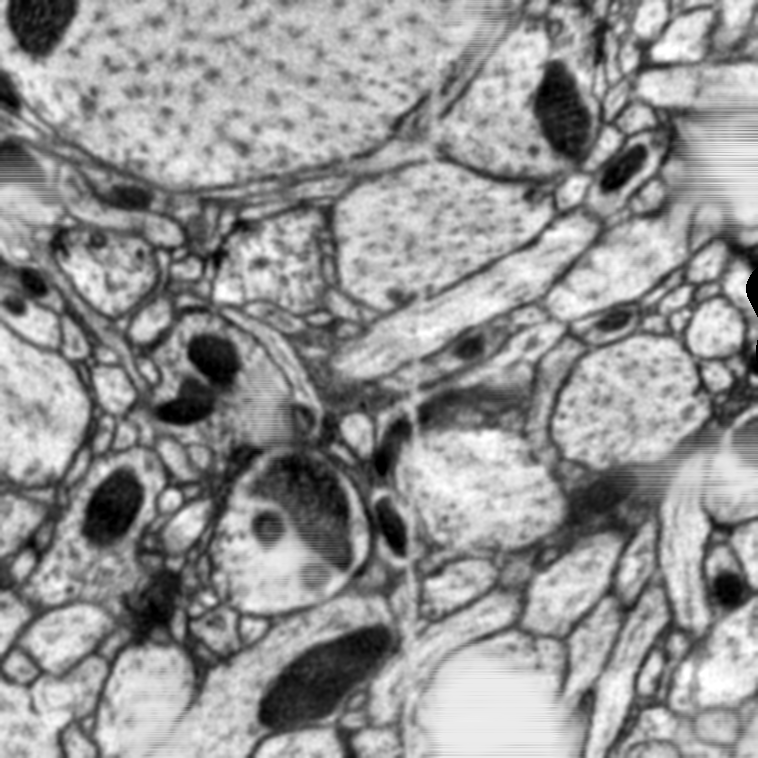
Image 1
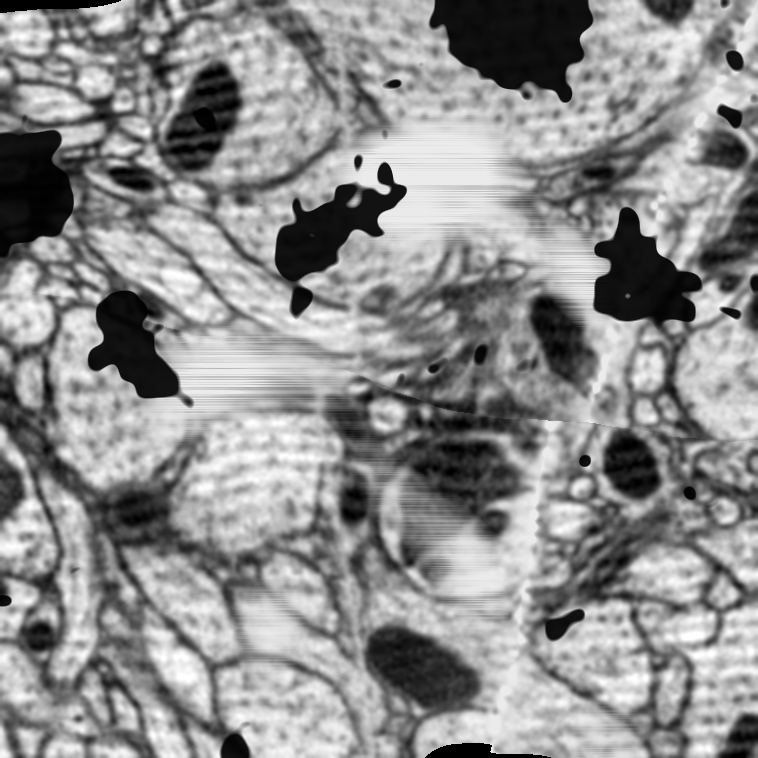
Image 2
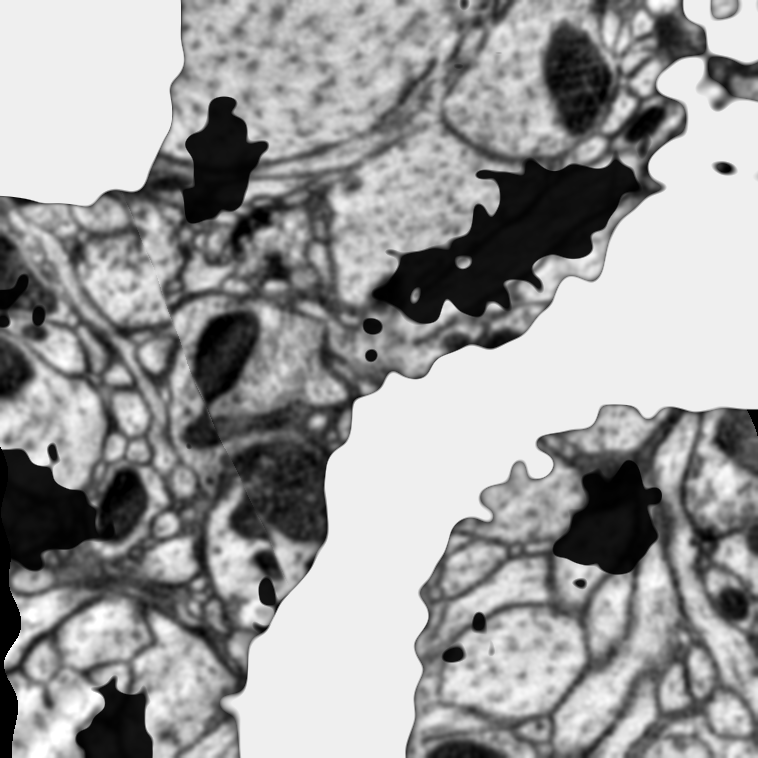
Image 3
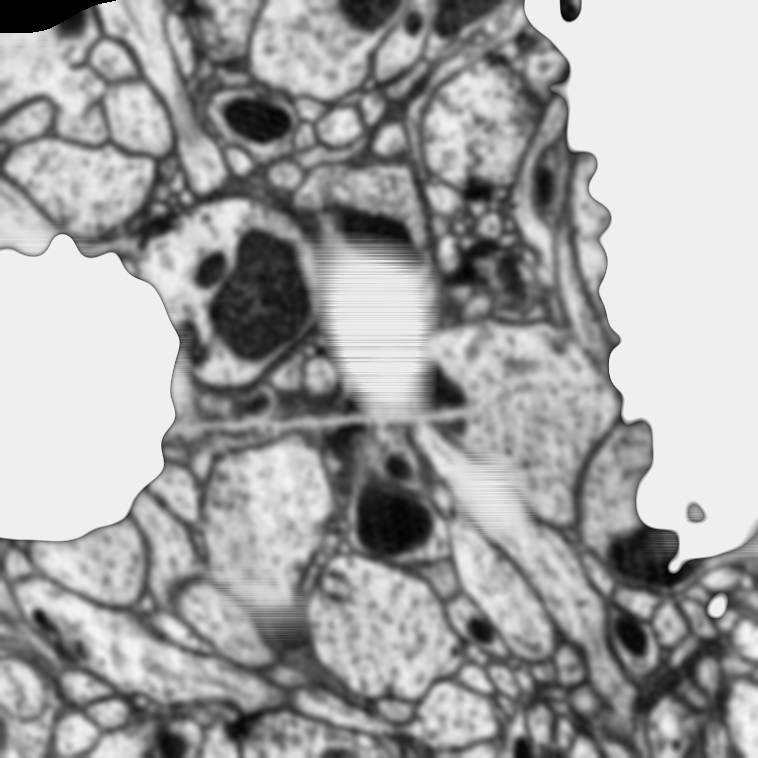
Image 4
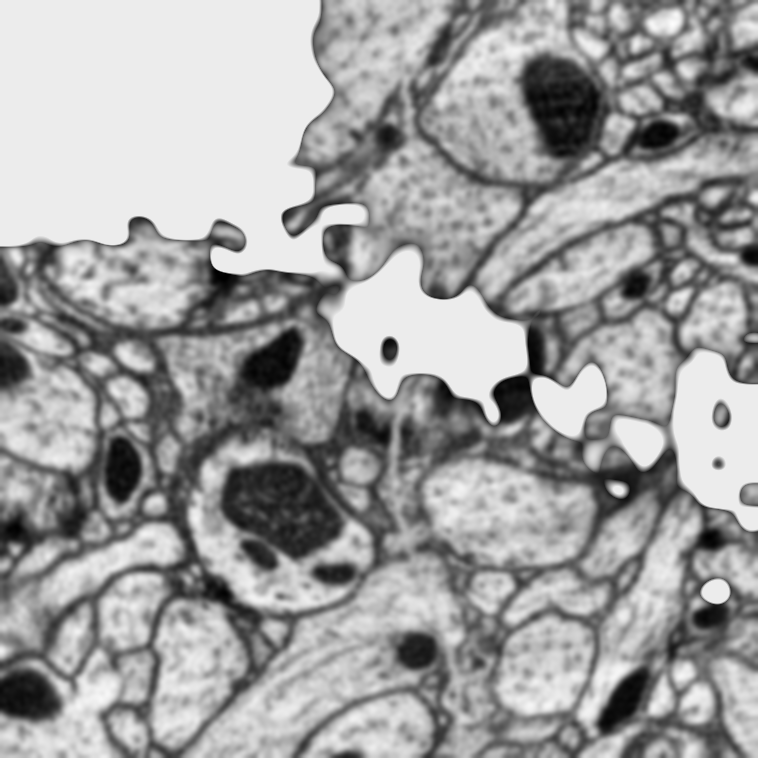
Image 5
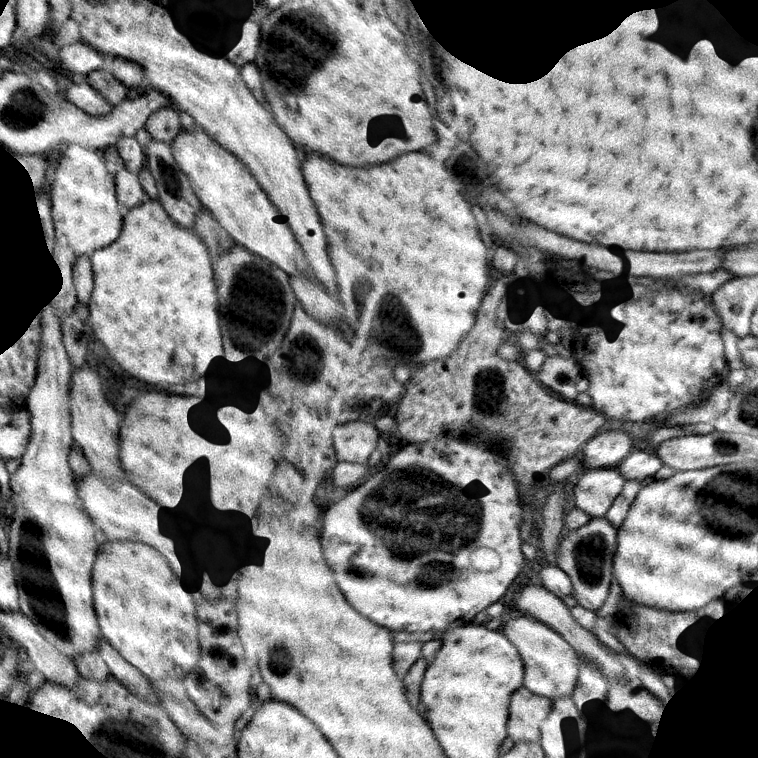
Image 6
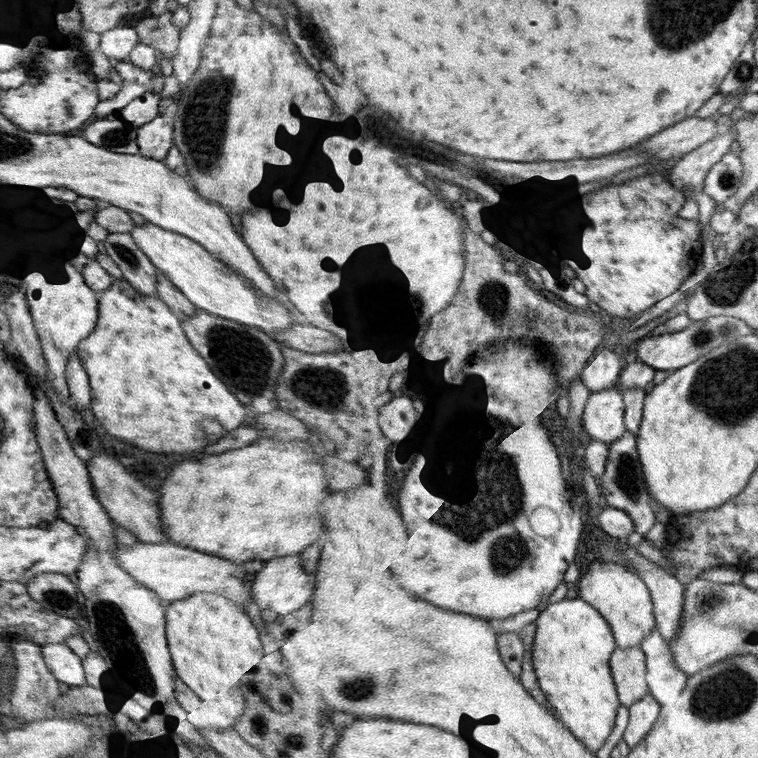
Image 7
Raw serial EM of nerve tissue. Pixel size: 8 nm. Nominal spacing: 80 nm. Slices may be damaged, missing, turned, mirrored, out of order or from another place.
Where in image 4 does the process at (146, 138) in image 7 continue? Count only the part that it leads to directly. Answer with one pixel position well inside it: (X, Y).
(640, 606)

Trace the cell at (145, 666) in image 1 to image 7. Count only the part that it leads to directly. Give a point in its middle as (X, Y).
(571, 659)

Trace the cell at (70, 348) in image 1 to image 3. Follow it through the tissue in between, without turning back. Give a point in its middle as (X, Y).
(98, 354)

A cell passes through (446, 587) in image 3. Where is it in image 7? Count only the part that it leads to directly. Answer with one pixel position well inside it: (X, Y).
(275, 583)

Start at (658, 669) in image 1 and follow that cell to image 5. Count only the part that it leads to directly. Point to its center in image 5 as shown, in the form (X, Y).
(664, 700)

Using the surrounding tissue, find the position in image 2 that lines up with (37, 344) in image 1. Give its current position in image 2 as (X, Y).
(714, 318)

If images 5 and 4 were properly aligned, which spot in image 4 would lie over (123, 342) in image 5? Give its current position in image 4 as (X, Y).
(397, 131)

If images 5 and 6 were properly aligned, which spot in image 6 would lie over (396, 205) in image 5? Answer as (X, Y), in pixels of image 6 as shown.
(436, 229)

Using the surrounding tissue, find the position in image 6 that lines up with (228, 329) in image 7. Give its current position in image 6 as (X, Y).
(253, 266)

